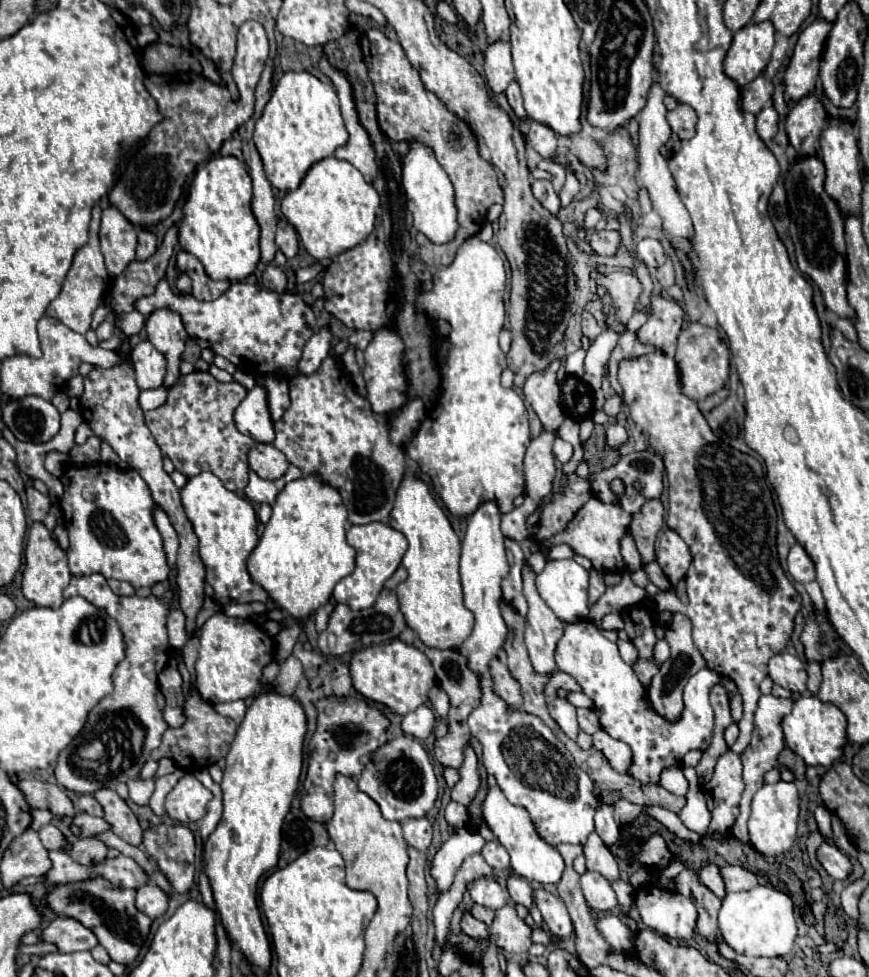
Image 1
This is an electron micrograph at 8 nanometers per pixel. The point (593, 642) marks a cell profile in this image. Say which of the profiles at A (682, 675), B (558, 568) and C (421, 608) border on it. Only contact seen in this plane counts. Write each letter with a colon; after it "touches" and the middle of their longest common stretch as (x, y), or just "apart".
A: touches (681, 696)
B: touches (576, 621)
C: apart

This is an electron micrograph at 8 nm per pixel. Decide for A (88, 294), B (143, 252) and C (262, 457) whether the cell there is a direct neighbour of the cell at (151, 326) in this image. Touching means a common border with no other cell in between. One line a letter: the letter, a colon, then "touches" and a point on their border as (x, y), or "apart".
A: apart
B: apart
C: apart

